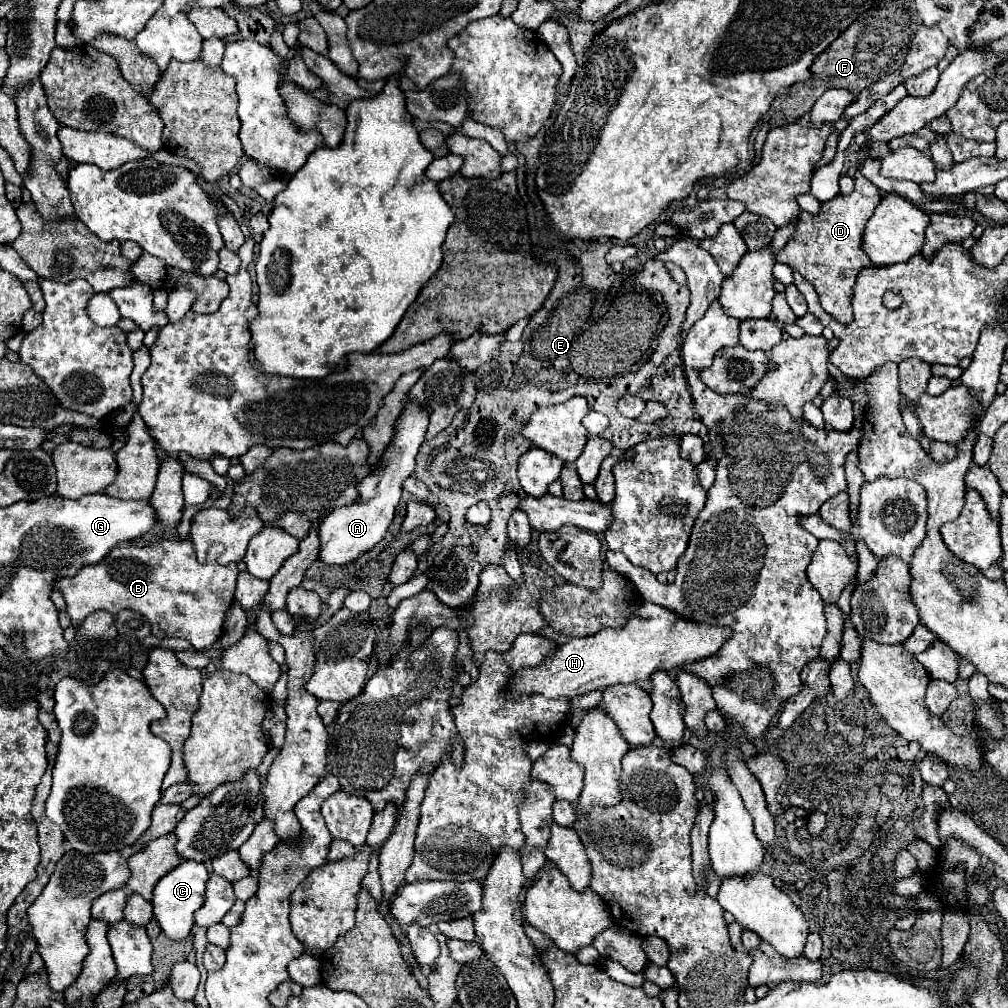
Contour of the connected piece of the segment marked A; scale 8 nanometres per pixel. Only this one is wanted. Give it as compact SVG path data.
M409 405L405 413L397 419L395 427L395 439L387 447L387 465L379 471L373 471L367 479L359 483L361 497L353 503L353 507L339 507L331 515L327 515L319 527L319 561L325 565L347 565L349 561L357 559L365 551L373 549L383 535L387 533L395 509L401 499L401 483L405 477L413 473L415 467L415 455L425 441L425 431L429 423L429 411L419 405Z

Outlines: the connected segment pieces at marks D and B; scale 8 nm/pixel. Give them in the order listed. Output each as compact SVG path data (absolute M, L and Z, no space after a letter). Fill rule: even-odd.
M861 173L855 177L855 191L851 195L837 195L827 203L821 203L817 215L801 213L797 231L793 239L777 253L779 263L787 263L793 271L799 271L819 293L823 309L835 317L839 323L849 323L851 313L851 295L857 271L869 267L867 255L861 251L863 227L881 201L881 191L867 181Z
M155 541L149 547L137 547L137 545L119 545L101 563L85 565L81 571L77 571L75 577L57 577L55 585L63 593L67 601L67 613L73 621L73 625L81 623L89 613L95 609L133 609L145 615L151 623L151 633L159 639L187 639L195 649L207 649L211 647L223 633L223 621L225 611L233 603L235 593L235 581L237 581L237 565L219 565L217 561L199 563L195 557L195 549L191 541Z

